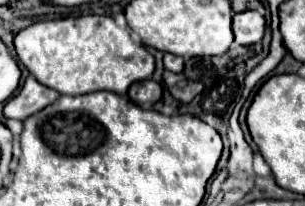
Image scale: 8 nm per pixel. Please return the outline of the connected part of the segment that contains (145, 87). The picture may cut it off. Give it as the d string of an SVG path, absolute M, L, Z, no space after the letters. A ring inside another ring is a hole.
M145 79L145 81L141 81L141 83L133 83L133 85L129 87L129 91L127 91L129 99L131 99L133 103L137 103L137 105L157 103L157 101L161 99L161 93L163 93L161 85L155 83L153 79Z

